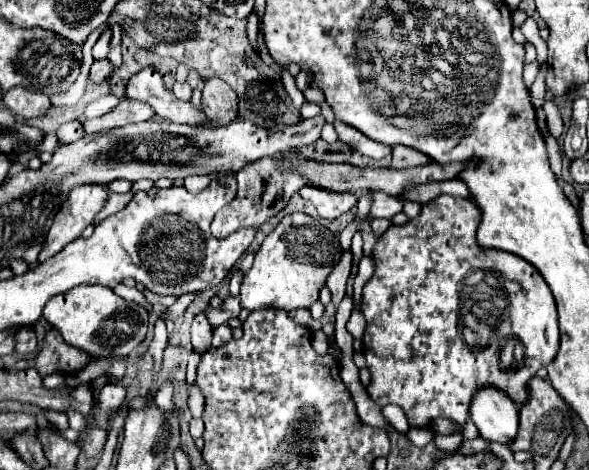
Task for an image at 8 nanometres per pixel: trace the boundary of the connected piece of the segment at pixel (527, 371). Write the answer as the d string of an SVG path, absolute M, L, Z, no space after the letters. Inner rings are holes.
M439 195L437 199L423 203L421 213L405 225L389 225L373 249L375 273L365 283L361 301L361 309L367 319L363 345L367 369L371 371L367 391L379 405L401 405L411 427L429 425L441 415L463 425L469 419L469 395L473 395L481 383L497 383L497 387L509 391L513 399L523 403L529 379L545 367L545 363L551 363L559 349L559 345L549 345L545 337L549 317L555 311L555 299L549 285L525 259L513 253L479 247L475 239L479 221L481 209L473 199ZM491 333L493 339L489 341L487 337ZM469 343L481 343L485 347L469 347Z

